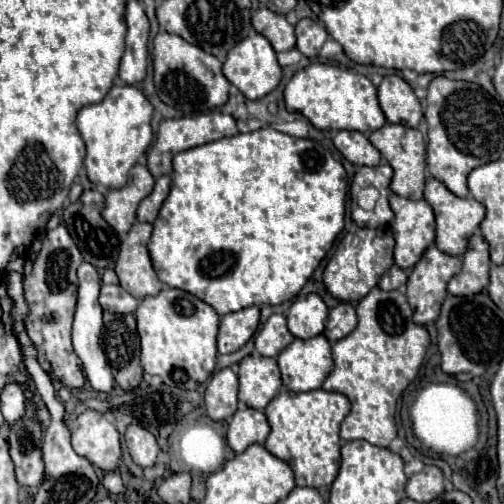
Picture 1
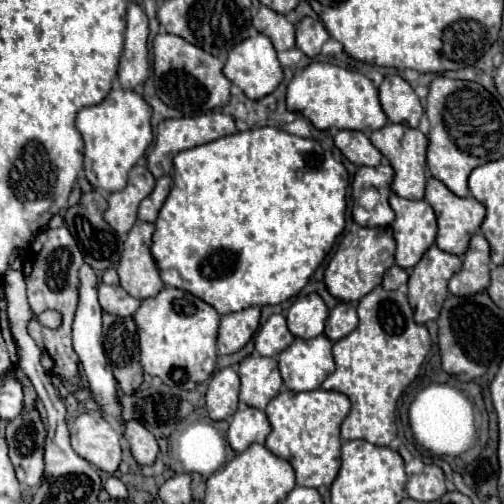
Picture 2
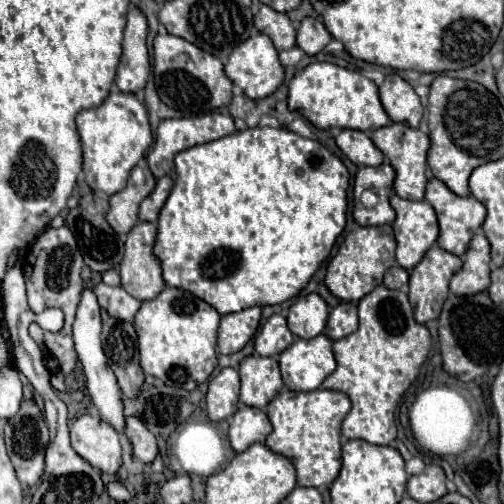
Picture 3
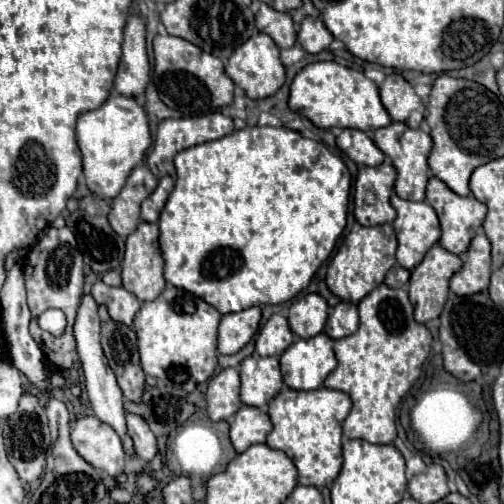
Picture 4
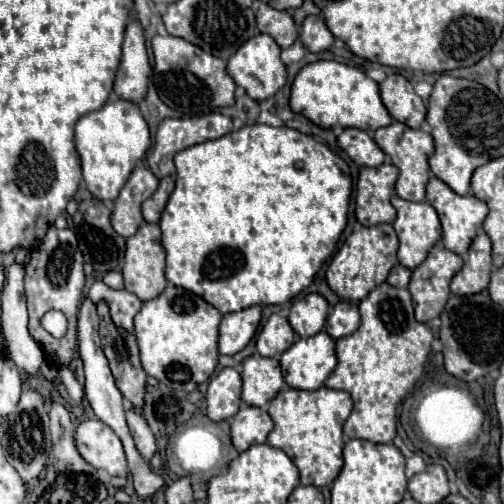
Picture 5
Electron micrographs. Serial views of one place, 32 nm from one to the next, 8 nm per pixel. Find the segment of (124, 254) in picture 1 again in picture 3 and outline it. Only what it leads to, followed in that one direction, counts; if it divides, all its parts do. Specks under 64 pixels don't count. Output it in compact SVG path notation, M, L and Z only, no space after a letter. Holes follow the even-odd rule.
M138 222L126 238L126 252L120 264L122 288L138 300L156 298L166 282L162 278L160 260L154 254L158 226L152 222Z

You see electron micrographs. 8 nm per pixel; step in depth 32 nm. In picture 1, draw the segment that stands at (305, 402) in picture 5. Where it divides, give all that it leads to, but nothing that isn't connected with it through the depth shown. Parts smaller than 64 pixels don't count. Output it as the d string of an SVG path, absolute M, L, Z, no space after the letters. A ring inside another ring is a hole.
M284 388L264 410L272 428L264 446L274 456L290 464L298 486L330 486L340 468L340 422L348 412L350 402L340 392L318 388L296 394Z

